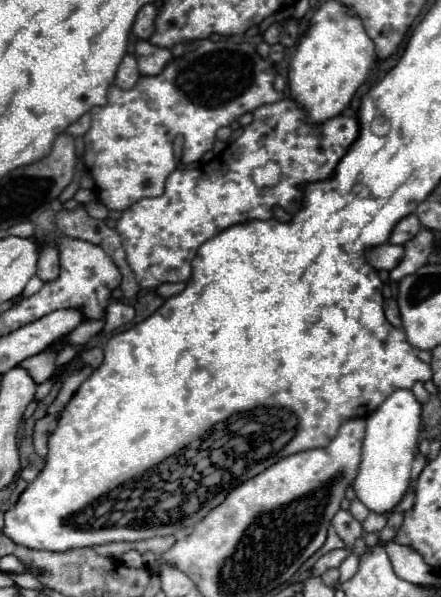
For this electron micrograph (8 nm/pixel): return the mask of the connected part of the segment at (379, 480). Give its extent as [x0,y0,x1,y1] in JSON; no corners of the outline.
[352,390,420,514]

